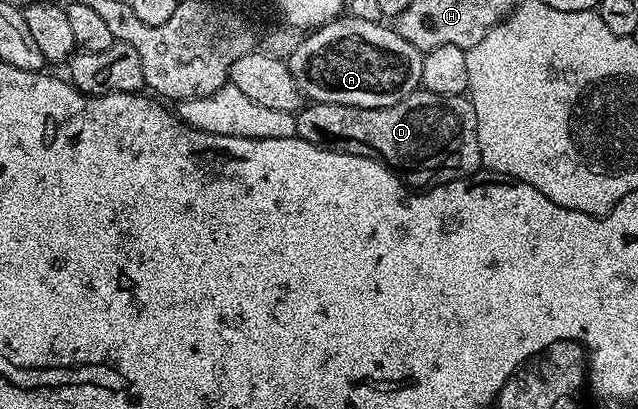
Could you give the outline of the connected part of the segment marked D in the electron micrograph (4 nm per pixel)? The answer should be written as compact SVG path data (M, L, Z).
M421 88L398 100L398 104L390 104L386 108L354 108L346 104L312 102L296 114L296 137L315 146L332 147L343 150L345 154L373 158L375 162L381 162L383 166L388 167L405 186L420 192L459 178L471 178L482 166L478 120L471 98L464 94L438 96Z

